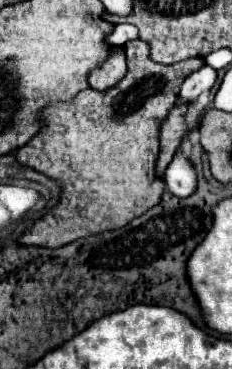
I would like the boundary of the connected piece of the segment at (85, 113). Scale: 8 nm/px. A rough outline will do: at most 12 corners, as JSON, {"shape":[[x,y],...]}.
{"shape":[[199,57],[45,107],[23,165],[65,197],[21,237],[59,247],[161,201],[161,123]]}

